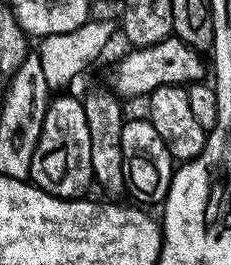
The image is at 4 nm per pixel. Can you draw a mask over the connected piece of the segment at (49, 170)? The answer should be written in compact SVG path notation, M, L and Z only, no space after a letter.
M55 95L50 98L41 126L40 139L37 140L36 150L33 151L29 180L41 191L54 197L79 199L86 194L83 192L93 185L93 158L89 152L89 119L85 119L85 107L78 96L76 98L63 96L67 95Z

